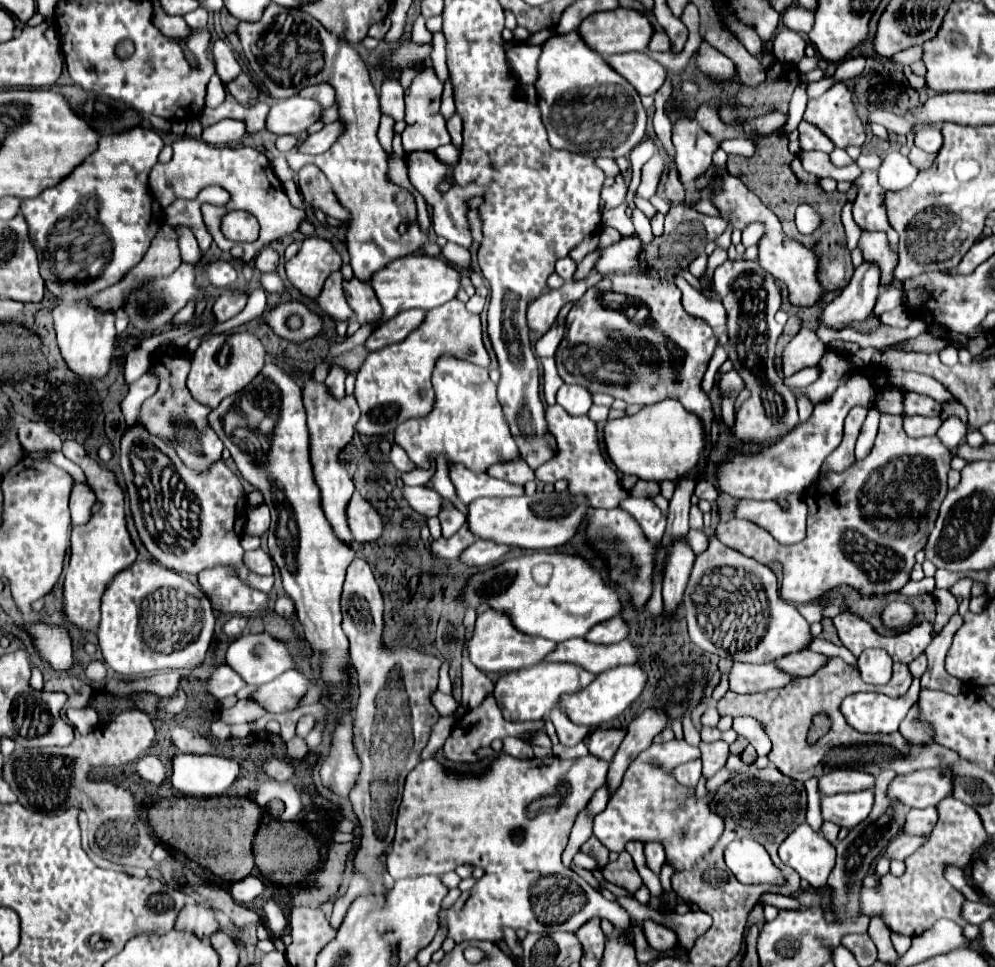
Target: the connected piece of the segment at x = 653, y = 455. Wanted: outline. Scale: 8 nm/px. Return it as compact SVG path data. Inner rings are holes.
M665 399L643 407L631 417L621 417L605 425L607 453L621 473L635 473L645 481L679 479L691 473L707 447L707 431L697 415L691 415L679 401Z

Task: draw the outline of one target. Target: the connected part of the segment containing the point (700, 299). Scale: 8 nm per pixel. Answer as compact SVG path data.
M674 277L674 283L682 292L682 304L691 315L697 319L707 321L711 327L719 327L727 323L727 313L725 307L719 299L715 297L705 297L701 291L697 291L683 277Z

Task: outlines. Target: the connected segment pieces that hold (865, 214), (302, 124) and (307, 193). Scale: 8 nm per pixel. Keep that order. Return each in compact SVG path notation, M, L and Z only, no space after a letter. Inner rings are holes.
M863 171L863 175L855 183L859 185L859 195L853 203L855 223L865 231L875 231L875 229L885 231L889 235L889 241L897 245L899 237L888 222L885 203L883 203L885 191L877 183L877 173Z
M291 97L279 99L271 105L267 117L267 129L275 135L299 135L307 131L313 123L321 119L323 107L315 103L315 99L307 97Z
M315 165L301 167L301 171L297 173L297 181L299 181L299 189L301 189L301 195L307 205L317 207L323 213L327 213L339 221L347 221L347 209L337 201L333 189L331 189L331 183L319 171L319 167L315 167Z

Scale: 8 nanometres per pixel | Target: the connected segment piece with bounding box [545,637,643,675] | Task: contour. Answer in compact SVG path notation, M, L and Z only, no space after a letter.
M579 637L579 639L567 639L565 643L559 643L557 649L545 661L577 663L597 675L625 663L637 663L639 655L643 655L643 651L639 651L629 639L613 645L595 645Z

